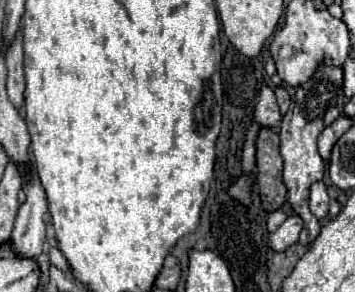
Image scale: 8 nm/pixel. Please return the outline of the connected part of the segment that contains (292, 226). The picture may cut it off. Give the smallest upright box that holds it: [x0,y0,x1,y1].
[267,216,303,252]

